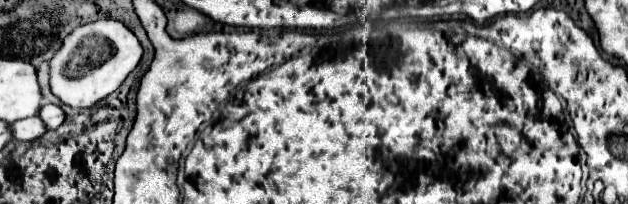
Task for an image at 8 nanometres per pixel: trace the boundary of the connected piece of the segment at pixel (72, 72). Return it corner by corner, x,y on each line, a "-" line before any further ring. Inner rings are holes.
99,19
87,25
77,27
71,35
65,37
61,49
51,59
51,89
53,93
71,107
93,107
97,101
109,97
115,89
121,87
121,83
127,79
127,75
137,67
141,61
143,47
133,31
129,31
121,21
117,19

